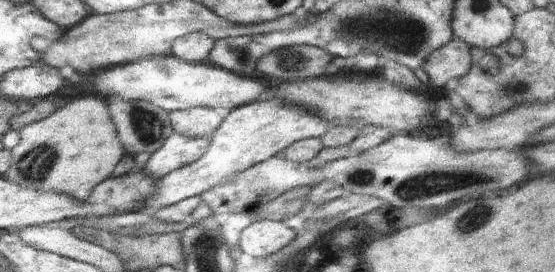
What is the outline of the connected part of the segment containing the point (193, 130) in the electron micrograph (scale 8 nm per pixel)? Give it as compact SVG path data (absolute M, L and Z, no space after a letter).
M193 107L169 113L174 132L188 137L210 136L223 118L214 108Z

